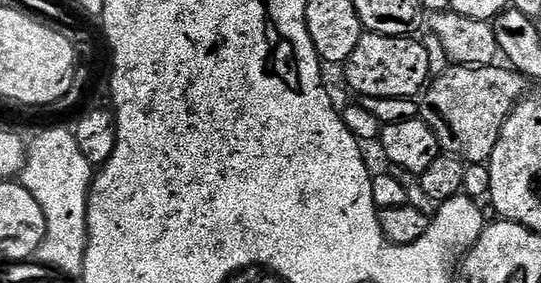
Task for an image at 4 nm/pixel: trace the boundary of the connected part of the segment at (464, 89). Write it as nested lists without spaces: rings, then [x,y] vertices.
[[[449,66],[427,85],[420,116],[434,130],[441,149],[471,164],[487,165],[502,134],[506,118],[525,99],[525,77],[511,67],[462,68]]]

